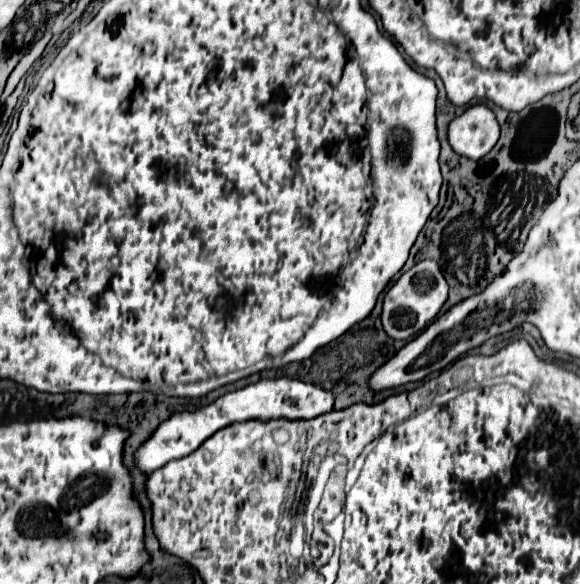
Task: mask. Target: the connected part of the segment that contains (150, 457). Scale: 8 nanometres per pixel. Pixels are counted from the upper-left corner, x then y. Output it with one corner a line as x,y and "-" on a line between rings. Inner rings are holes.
263,378
255,384
249,384
241,390
229,392
221,398
217,398
213,404
199,408
195,412
181,412
173,414
169,420
165,420
153,436
137,450
137,466
151,474
153,470
165,466
171,460
179,460
195,452
209,436
213,436
217,430
233,424
233,422
245,422
245,420
273,420
273,418
289,418
289,420
309,420
317,418
321,414
327,414
333,410
333,394
329,390
323,390
315,384
301,382
297,378

